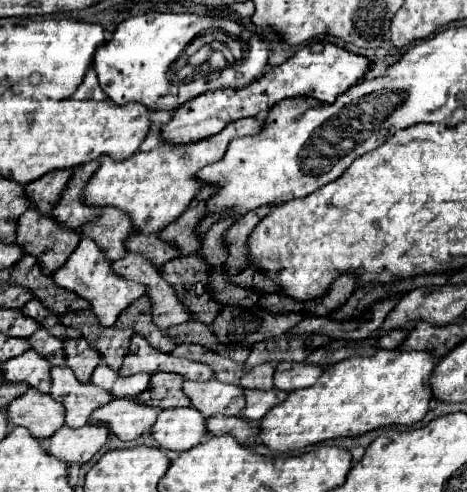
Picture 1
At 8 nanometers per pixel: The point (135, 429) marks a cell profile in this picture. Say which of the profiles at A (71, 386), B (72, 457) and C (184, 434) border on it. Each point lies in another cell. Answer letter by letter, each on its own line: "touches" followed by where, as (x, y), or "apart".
A: touches (99, 407)
B: touches (100, 425)
C: touches (154, 422)

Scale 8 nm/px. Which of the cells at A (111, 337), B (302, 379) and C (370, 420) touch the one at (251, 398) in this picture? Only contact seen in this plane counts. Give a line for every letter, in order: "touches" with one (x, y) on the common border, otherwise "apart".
A: apart
B: touches (280, 389)
C: touches (273, 407)

